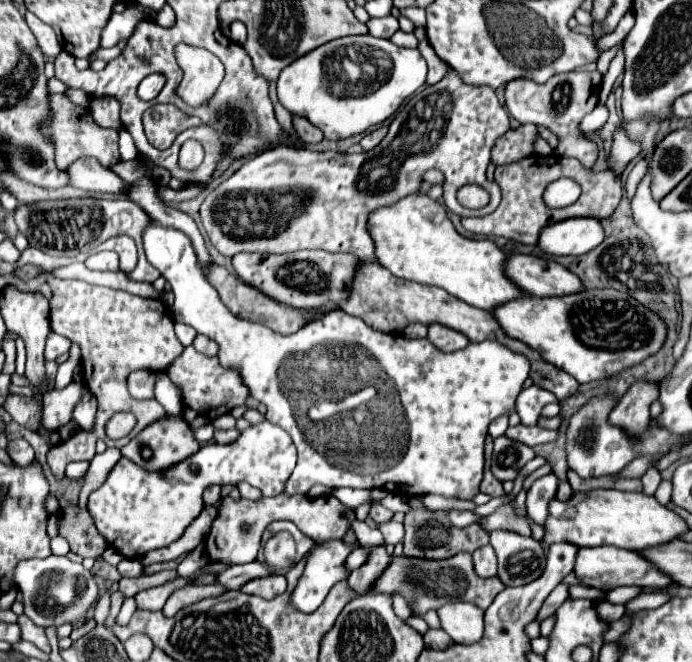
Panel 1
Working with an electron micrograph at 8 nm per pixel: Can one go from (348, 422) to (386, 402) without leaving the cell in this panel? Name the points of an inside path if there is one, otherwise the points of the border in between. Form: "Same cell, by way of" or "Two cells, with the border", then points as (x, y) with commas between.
Same cell, by way of (354, 427)

